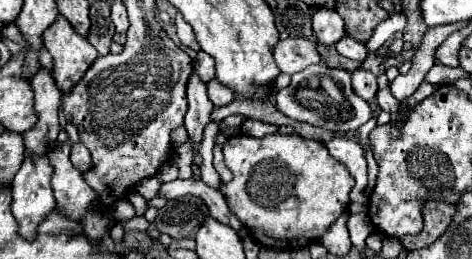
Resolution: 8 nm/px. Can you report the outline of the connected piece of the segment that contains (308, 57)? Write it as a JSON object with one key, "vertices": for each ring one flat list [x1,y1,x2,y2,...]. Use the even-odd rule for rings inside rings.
{"vertices":[[303,38,279,40,275,44,273,58,275,58,279,70,285,74,301,72,309,64,321,64,321,56,319,56,317,48,313,46,313,42,303,40]]}

